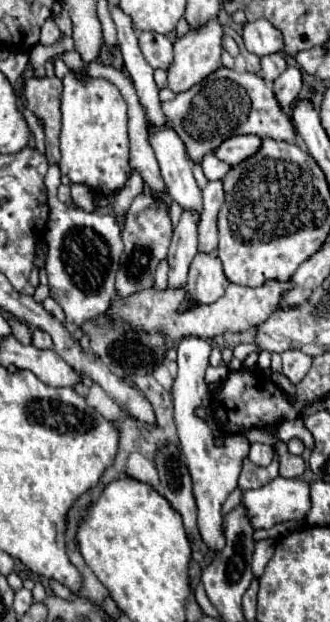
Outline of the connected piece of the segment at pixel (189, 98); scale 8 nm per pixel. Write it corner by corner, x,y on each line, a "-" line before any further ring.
221,67
189,91
179,93
173,101
163,103
163,109
193,161
201,161
203,155
213,153
221,141
233,135
253,133
259,137
297,143
297,129
289,113
279,105
273,89
269,89
255,73
235,73
233,69

